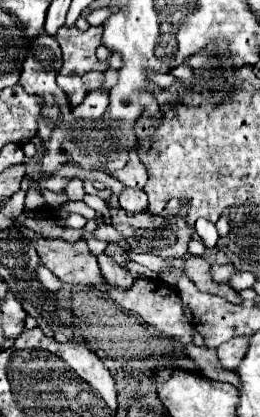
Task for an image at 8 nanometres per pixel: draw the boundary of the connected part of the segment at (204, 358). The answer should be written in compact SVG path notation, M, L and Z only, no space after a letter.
M190 343L190 345L186 347L186 353L188 353L188 357L200 367L200 371L202 371L204 377L214 379L214 381L226 381L226 383L232 383L234 387L240 389L238 373L234 373L232 369L226 369L226 367L220 365L218 355L216 355L216 349L196 347L196 345Z

